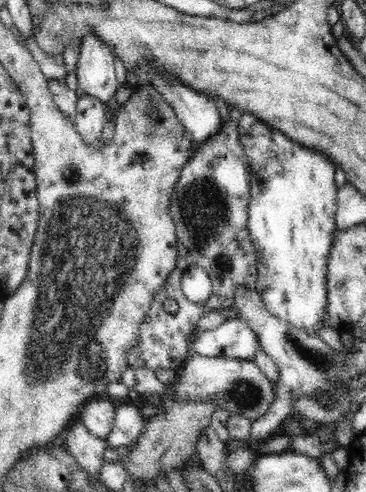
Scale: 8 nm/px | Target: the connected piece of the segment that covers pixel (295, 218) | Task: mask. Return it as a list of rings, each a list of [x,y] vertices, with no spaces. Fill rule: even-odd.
[[[246,113],[238,119],[237,123],[237,141],[240,142],[242,149],[245,151],[245,157],[249,161],[250,173],[252,173],[252,179],[250,179],[249,185],[249,199],[248,199],[248,231],[249,237],[253,242],[253,247],[256,252],[256,267],[257,267],[257,279],[255,283],[255,289],[260,294],[261,300],[265,305],[265,308],[270,314],[276,316],[278,320],[288,325],[288,327],[295,327],[297,331],[305,331],[307,335],[313,335],[313,337],[319,337],[316,329],[320,324],[328,324],[327,319],[327,261],[329,253],[332,249],[332,241],[334,241],[334,232],[336,229],[335,211],[337,210],[337,191],[336,179],[334,178],[334,172],[336,171],[336,165],[333,165],[332,161],[323,157],[320,153],[315,153],[312,149],[300,145],[298,142],[293,142],[290,138],[285,137],[284,134],[278,130],[271,129],[268,125],[265,125],[262,121],[257,121],[256,118],[251,117]]]

